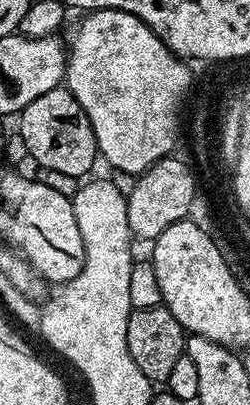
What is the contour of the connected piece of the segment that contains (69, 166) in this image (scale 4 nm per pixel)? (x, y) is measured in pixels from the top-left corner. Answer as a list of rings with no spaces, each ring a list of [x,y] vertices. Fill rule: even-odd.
[[[65,87],[45,91],[41,99],[33,99],[29,107],[18,114],[19,133],[27,153],[43,169],[52,169],[63,177],[83,179],[97,161],[95,132],[75,96]]]

